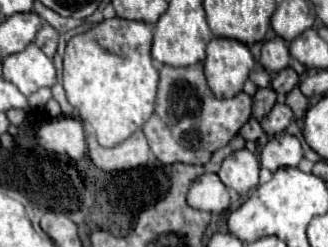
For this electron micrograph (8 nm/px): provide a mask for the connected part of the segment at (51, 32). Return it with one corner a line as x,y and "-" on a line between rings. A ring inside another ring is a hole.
43,25
37,35
35,35
35,45
43,49
43,53
47,53
47,57
53,57
57,51
57,41
59,41
59,33
55,27
51,25

